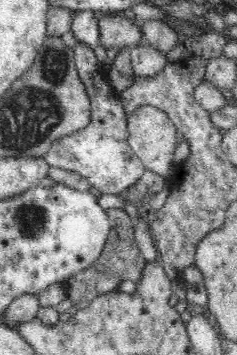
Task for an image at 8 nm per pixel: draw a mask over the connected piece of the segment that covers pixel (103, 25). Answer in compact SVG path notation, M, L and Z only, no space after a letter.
M124 16L104 17L98 21L100 42L106 50L114 47L131 47L142 43L139 21L127 20Z

